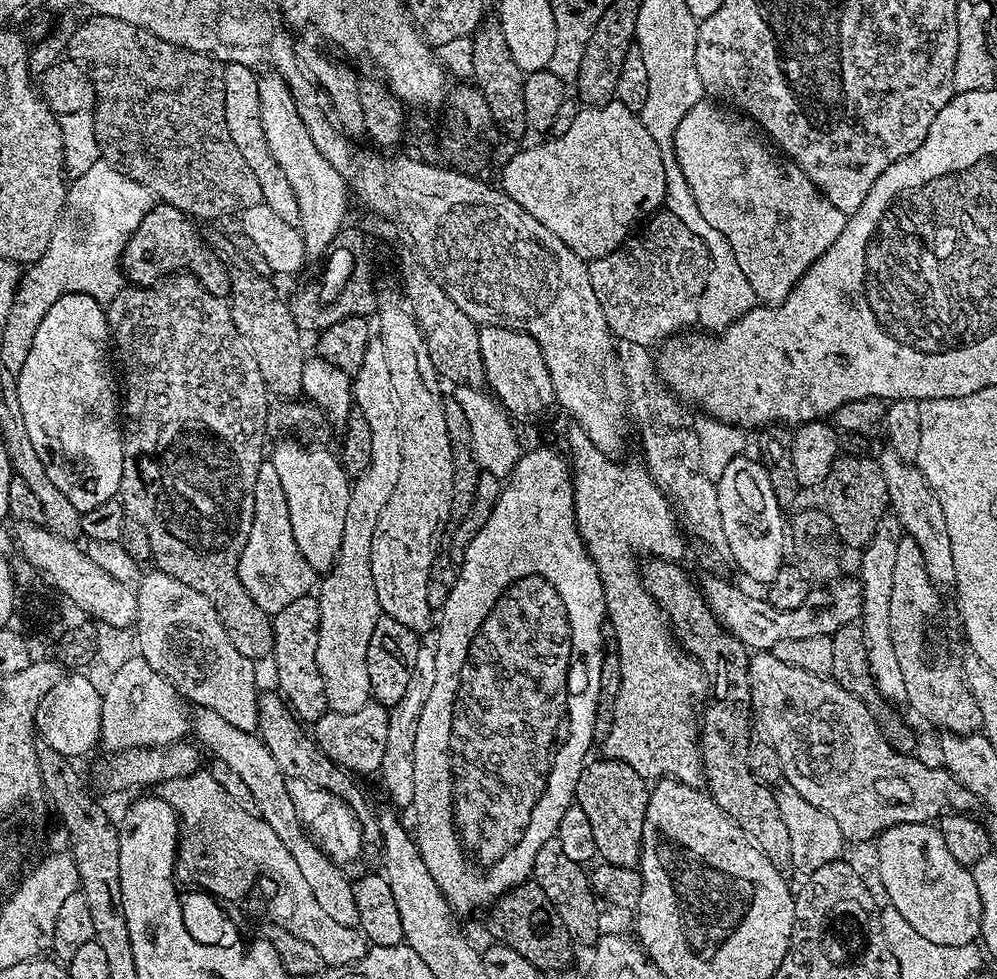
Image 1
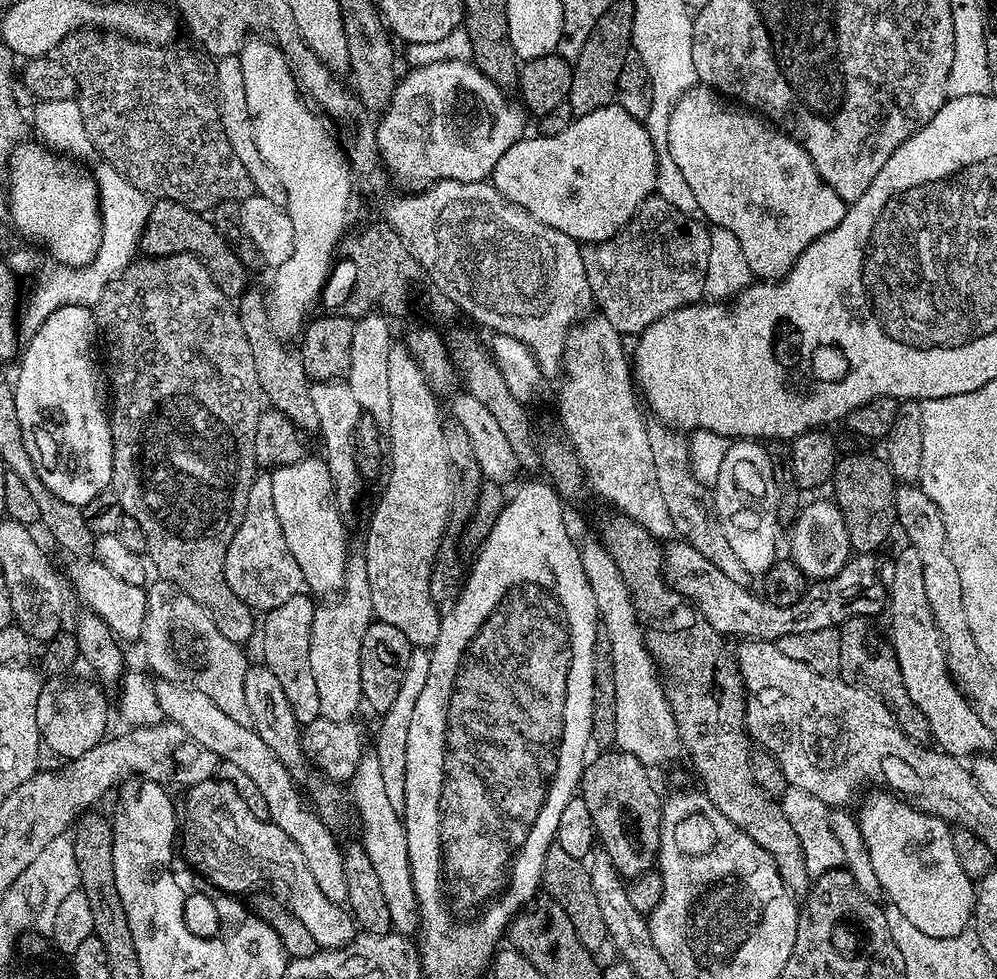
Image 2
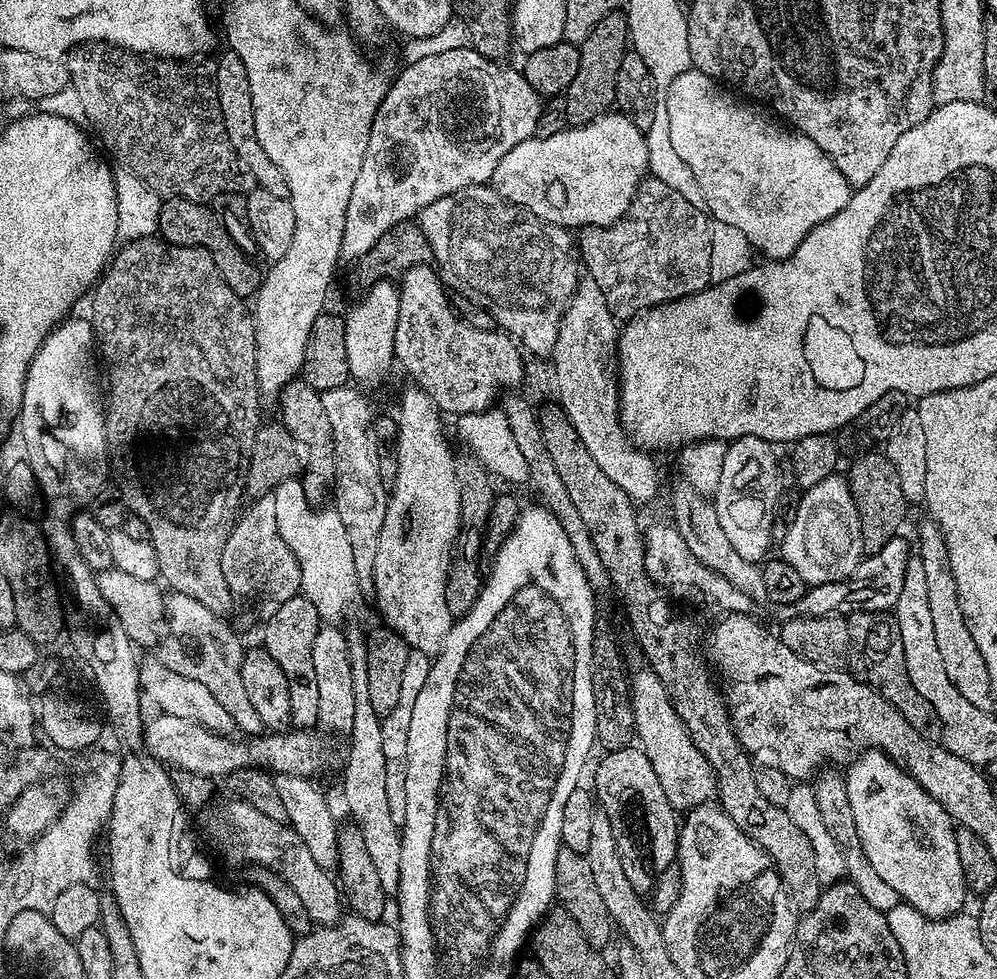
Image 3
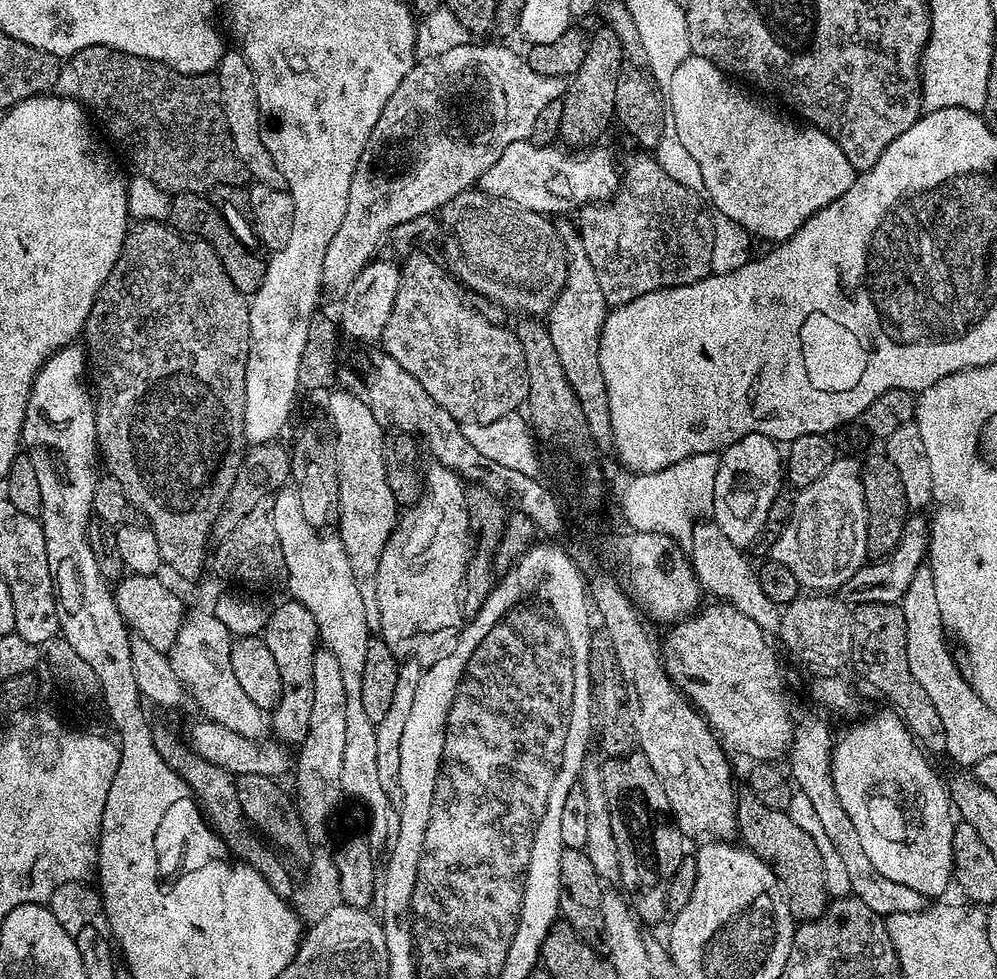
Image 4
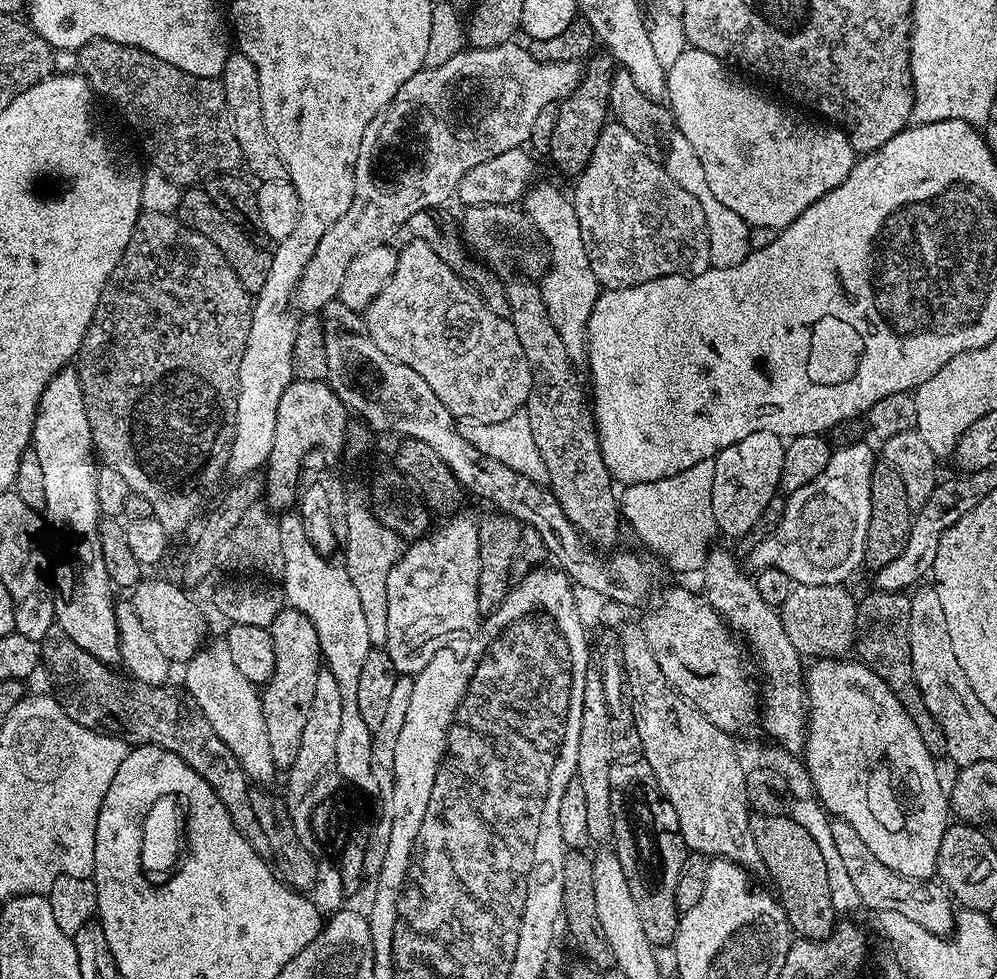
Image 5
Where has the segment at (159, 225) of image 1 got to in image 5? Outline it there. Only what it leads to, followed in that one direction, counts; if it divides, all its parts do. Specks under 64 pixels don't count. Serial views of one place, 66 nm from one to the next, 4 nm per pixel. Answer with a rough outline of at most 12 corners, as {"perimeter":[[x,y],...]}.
{"perimeter":[[203,187],[180,193],[178,218],[210,238],[250,293],[266,286],[272,252]]}

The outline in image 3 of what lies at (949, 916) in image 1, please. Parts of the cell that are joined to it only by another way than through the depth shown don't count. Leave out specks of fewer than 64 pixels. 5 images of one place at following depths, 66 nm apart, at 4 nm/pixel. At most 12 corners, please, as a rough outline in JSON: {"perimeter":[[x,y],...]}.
{"perimeter":[[886,752],[847,765],[875,872],[943,920],[966,889],[954,822]]}

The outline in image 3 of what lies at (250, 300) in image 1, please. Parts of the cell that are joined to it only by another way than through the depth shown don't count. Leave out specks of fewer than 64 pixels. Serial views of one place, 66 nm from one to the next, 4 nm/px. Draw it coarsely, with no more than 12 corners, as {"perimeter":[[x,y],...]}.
{"perimeter":[[303,378],[280,391],[285,428],[304,448],[313,506],[336,482],[334,434],[322,398]]}

